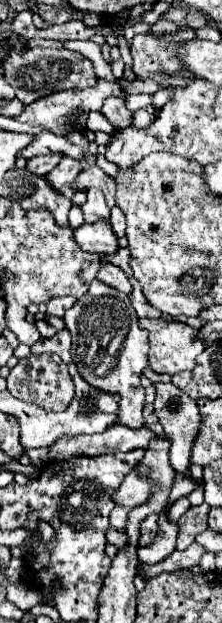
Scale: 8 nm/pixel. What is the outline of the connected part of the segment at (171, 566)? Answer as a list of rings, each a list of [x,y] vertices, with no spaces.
[[[192,543],[188,549],[184,551],[172,551],[170,557],[162,559],[158,565],[142,565],[142,561],[138,563],[140,571],[146,575],[146,577],[156,577],[158,573],[164,573],[164,571],[178,571],[178,569],[192,569],[194,565],[200,563],[200,557],[206,553],[204,547],[200,547],[198,543]]]

